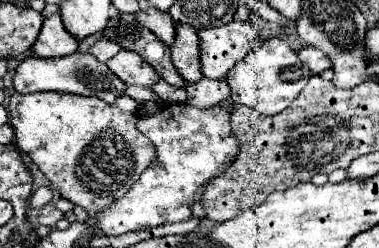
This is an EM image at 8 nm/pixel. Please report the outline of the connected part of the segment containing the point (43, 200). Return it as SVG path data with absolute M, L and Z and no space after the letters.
M41 186L33 192L33 198L31 198L31 206L33 208L43 208L45 204L49 204L53 198L53 190L49 186Z

